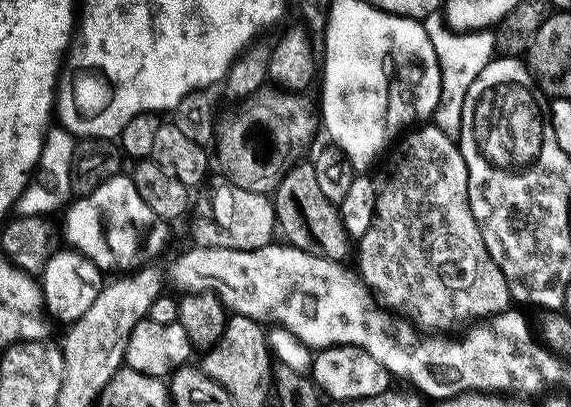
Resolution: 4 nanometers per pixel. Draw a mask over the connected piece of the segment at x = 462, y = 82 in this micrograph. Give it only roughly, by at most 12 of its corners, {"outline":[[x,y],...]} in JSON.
{"outline":[[427,28],[441,69],[432,121],[456,139],[468,87],[495,54],[489,30]]}

